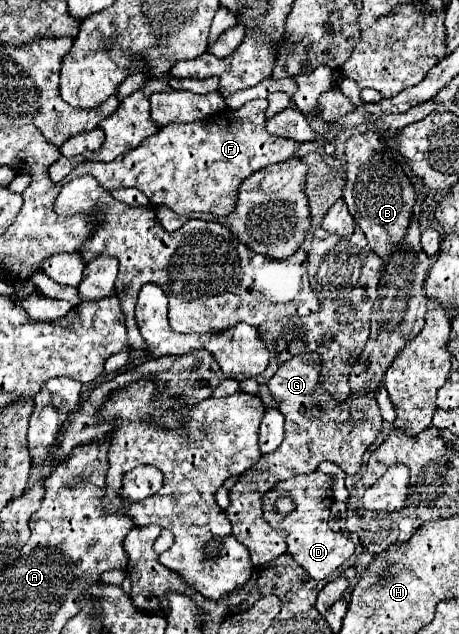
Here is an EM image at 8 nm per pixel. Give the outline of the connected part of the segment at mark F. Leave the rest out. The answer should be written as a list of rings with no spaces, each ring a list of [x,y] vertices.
[[[250,100],[240,110],[226,108],[226,110],[218,112],[218,118],[208,116],[194,124],[168,124],[168,126],[160,128],[154,136],[146,138],[138,148],[118,156],[112,162],[81,163],[77,167],[77,173],[73,173],[73,177],[69,177],[67,183],[73,178],[88,174],[94,176],[102,184],[102,188],[106,188],[108,192],[112,192],[120,186],[124,186],[124,188],[136,186],[138,190],[142,190],[148,196],[148,200],[154,206],[166,206],[180,216],[190,214],[190,212],[212,212],[218,216],[226,216],[226,214],[234,212],[234,208],[238,204],[238,188],[248,176],[252,176],[254,172],[258,172],[270,164],[286,162],[290,158],[298,156],[300,142],[268,134],[266,116],[264,116],[266,108],[268,108],[266,100]]]

